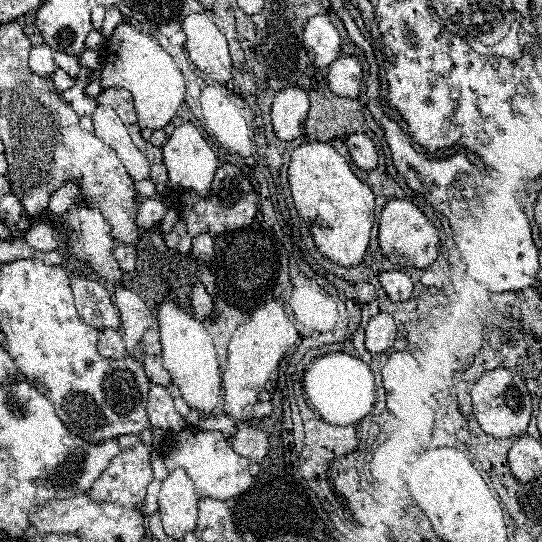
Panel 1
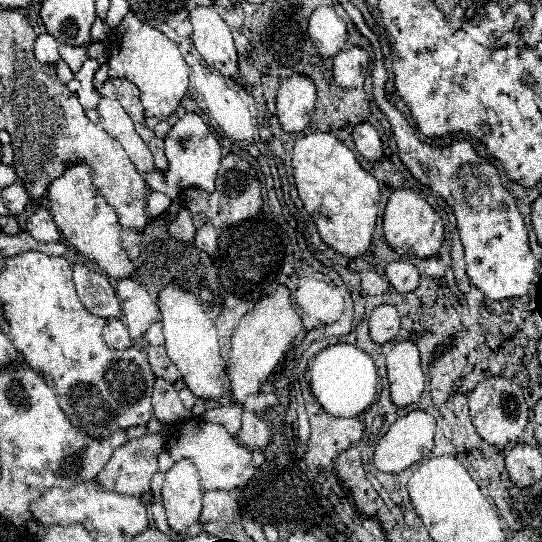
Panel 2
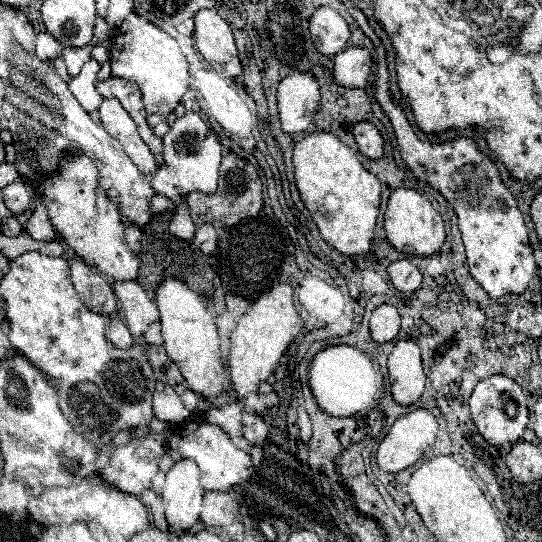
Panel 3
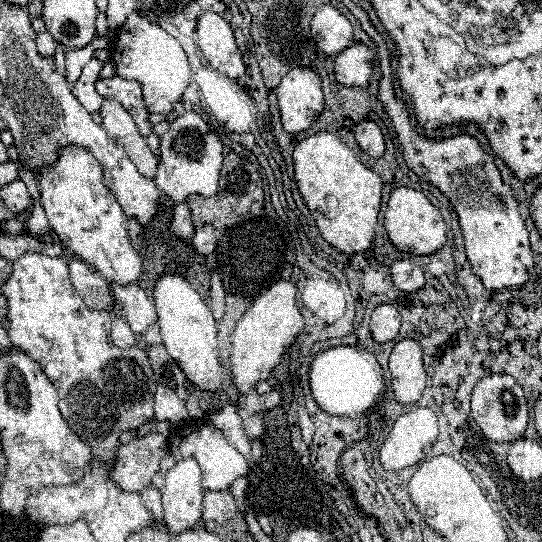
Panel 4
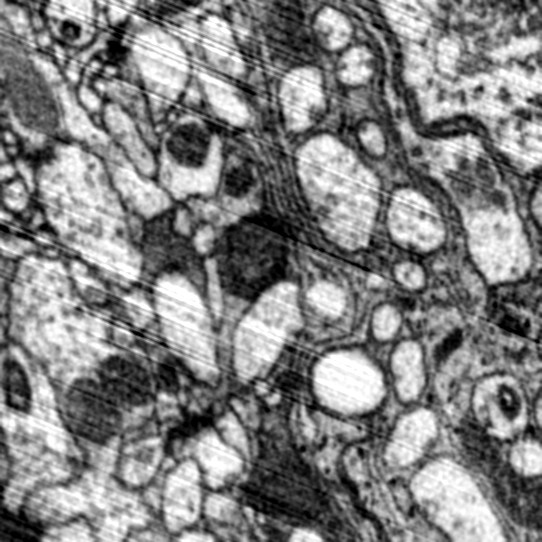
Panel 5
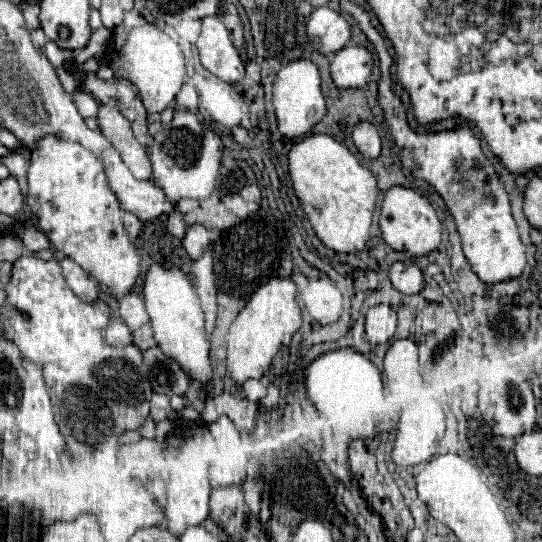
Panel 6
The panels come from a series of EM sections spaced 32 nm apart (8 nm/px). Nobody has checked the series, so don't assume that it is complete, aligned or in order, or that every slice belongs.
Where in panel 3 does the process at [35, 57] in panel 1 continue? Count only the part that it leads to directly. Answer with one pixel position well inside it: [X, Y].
[47, 48]

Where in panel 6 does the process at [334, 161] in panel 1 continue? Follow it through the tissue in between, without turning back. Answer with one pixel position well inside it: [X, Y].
[338, 194]

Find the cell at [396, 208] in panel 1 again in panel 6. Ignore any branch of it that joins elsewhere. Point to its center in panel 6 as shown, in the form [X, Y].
[409, 224]

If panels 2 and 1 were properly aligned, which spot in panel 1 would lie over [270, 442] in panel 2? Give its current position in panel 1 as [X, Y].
[266, 451]

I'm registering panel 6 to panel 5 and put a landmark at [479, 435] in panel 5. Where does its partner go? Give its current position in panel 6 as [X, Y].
[485, 433]

